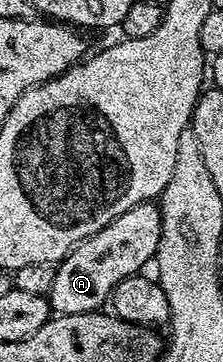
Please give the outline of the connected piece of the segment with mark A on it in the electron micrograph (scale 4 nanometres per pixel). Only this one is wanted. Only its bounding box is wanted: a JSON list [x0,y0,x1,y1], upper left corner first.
[49,201,161,315]

